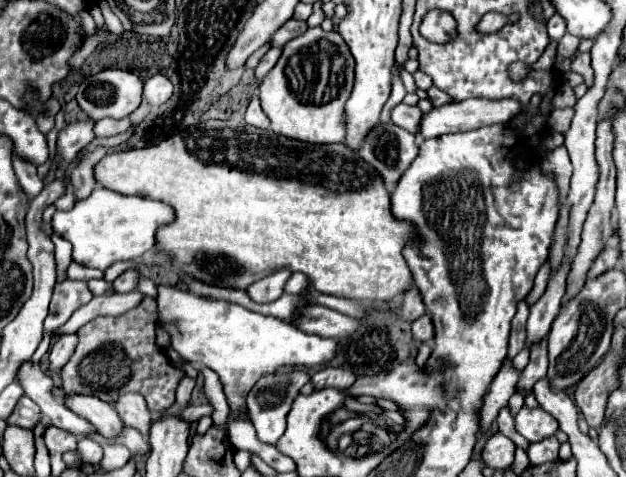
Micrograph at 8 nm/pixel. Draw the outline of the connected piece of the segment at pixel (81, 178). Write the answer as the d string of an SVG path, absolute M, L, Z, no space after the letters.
M98 146L96 152L92 150L86 155L79 153L81 159L71 174L71 184L73 185L77 201L87 198L95 188L96 181L93 176L93 167L106 154L108 154L108 150L102 148L102 146Z

